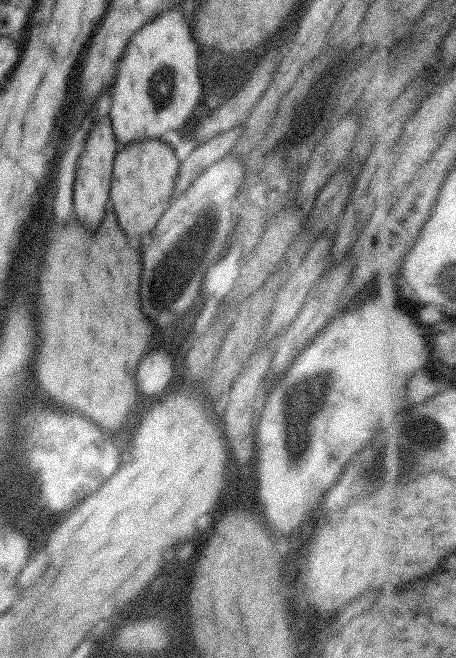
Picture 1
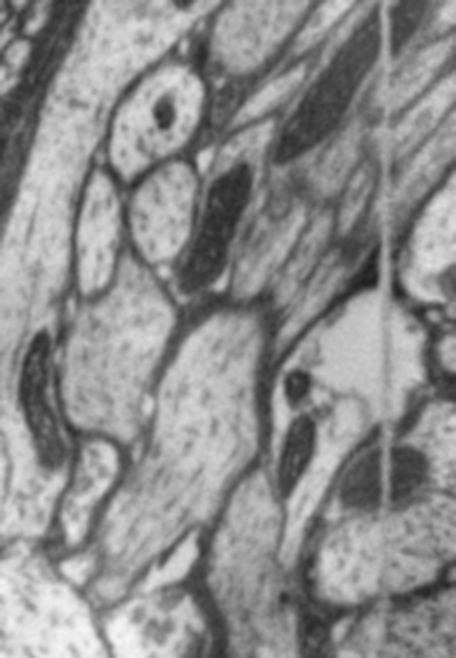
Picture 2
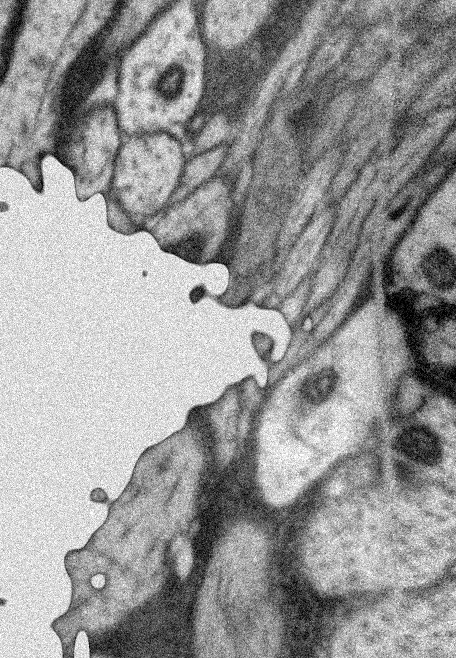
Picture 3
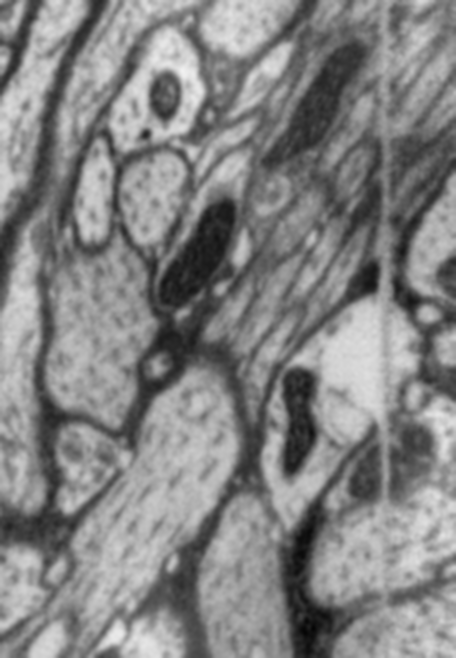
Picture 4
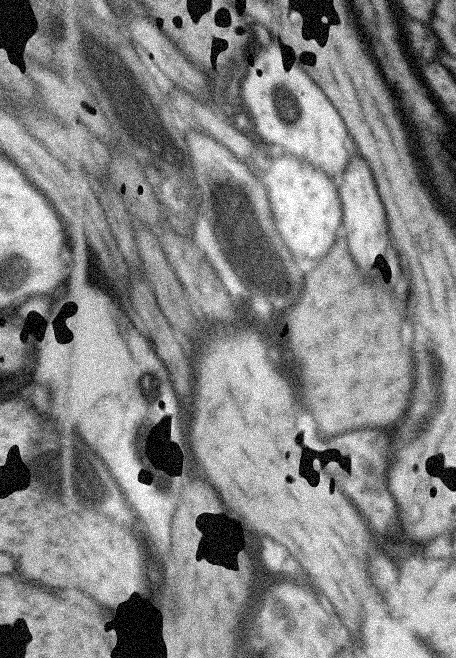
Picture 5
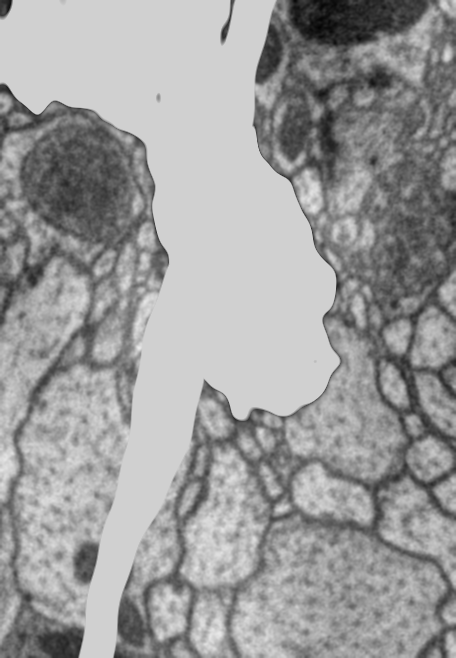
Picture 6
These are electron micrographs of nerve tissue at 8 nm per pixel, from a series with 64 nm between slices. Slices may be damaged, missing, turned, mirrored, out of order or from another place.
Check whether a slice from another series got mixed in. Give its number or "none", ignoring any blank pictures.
6

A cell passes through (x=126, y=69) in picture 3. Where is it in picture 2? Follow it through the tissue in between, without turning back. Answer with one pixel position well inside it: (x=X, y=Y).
(x=161, y=117)

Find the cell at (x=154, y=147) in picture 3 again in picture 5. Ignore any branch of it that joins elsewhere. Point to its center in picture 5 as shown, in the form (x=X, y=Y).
(x=305, y=199)

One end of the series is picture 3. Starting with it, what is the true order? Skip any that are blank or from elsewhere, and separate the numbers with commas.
3, 1, 4, 5, 2

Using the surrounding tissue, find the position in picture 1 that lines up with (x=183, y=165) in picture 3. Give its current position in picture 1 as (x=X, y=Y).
(x=171, y=168)

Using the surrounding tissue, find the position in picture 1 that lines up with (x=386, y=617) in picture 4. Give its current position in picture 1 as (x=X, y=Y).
(x=389, y=609)

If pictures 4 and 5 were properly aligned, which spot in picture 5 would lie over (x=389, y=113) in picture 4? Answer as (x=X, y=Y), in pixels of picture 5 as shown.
(x=69, y=115)

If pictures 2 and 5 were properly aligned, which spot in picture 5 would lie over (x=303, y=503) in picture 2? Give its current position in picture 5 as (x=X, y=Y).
(x=148, y=507)

